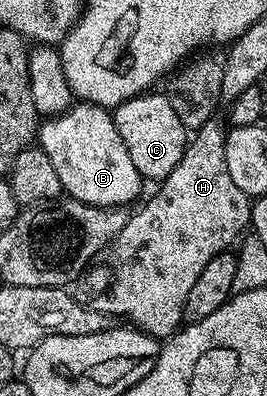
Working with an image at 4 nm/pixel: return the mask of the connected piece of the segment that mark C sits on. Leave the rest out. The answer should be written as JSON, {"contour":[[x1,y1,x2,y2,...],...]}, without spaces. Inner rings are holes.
{"contour":[[155,93,138,94,136,98,125,100,113,110,117,132,121,132,121,140,125,140,125,149,144,180,167,178,169,172,173,172,173,168,181,164,181,156,189,141,188,128,181,124,181,116,173,112,173,104,169,104,166,93]]}

